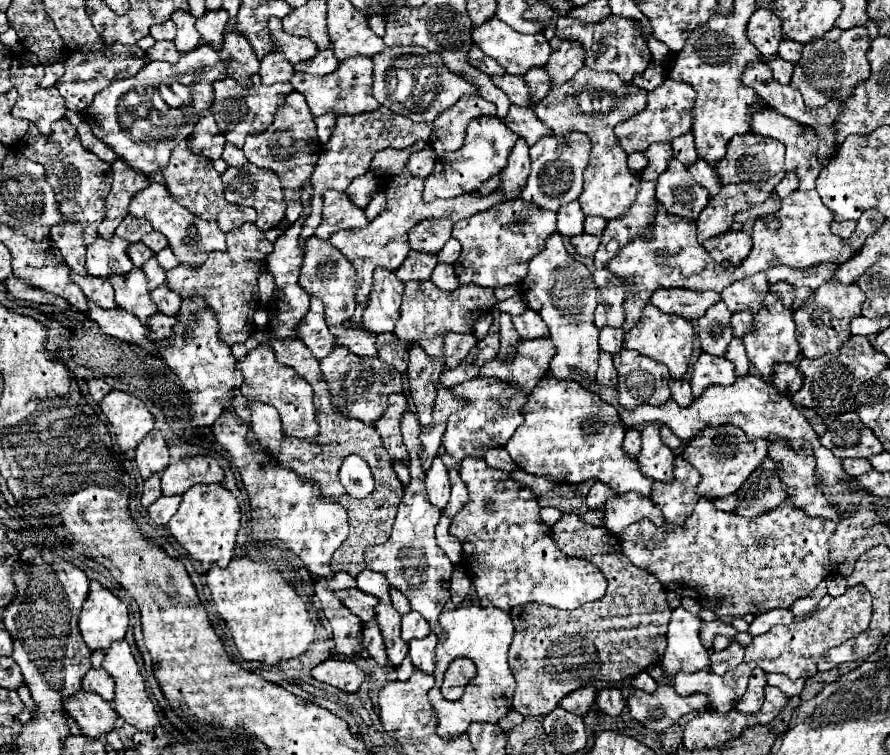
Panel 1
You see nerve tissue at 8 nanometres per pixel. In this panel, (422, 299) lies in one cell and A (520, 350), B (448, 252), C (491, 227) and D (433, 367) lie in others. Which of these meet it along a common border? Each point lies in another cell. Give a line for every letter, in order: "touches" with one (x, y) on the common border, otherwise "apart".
A: apart
B: apart
C: touches (477, 285)
D: touches (425, 351)

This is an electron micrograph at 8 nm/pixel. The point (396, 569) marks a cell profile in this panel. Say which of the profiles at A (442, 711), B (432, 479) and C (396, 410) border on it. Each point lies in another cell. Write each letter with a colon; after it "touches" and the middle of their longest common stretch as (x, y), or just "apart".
A: touches (441, 628)
B: touches (428, 496)
C: touches (401, 433)

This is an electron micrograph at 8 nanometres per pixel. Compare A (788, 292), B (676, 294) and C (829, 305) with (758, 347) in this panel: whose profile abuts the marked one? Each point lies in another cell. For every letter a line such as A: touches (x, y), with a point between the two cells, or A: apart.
A: touches (781, 300)
B: apart
C: touches (797, 333)

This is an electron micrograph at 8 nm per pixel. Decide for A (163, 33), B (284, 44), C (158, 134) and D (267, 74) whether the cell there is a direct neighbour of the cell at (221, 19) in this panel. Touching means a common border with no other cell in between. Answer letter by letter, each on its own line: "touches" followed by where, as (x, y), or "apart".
A: apart
B: apart
C: touches (210, 46)
D: apart

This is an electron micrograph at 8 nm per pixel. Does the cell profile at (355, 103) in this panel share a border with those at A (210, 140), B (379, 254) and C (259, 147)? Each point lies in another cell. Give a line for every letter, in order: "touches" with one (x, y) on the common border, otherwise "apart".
A: apart
B: apart
C: touches (306, 101)

